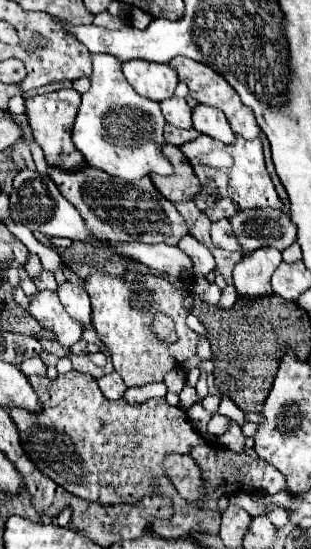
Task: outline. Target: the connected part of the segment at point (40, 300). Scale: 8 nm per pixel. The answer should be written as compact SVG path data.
M38 291L30 297L26 309L42 327L52 329L58 335L58 343L62 347L70 347L82 339L84 327L78 319L70 317L62 307L58 295L54 291Z

